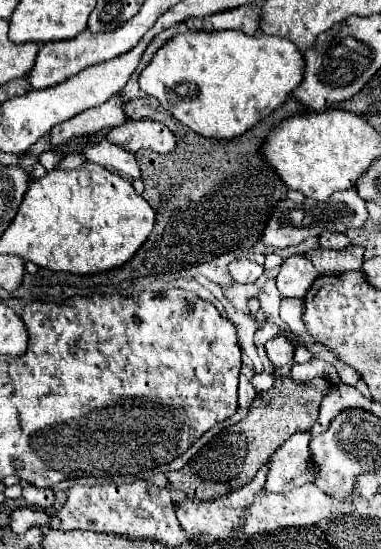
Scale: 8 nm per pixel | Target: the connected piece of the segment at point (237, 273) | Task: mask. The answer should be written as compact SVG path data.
M233 260L233 262L229 262L227 270L229 270L233 282L239 282L239 284L255 282L263 274L263 266L249 262L249 260Z

